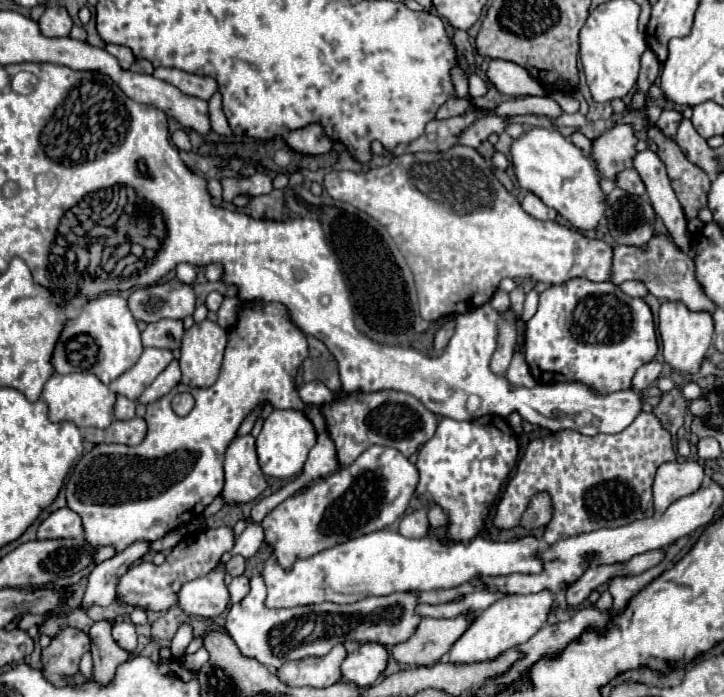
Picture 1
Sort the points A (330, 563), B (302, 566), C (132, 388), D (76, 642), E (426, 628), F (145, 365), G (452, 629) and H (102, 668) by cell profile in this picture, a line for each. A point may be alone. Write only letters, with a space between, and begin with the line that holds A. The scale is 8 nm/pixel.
A B
C F
D
E G
H

